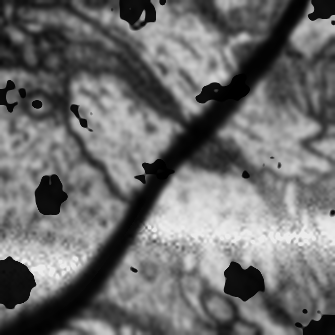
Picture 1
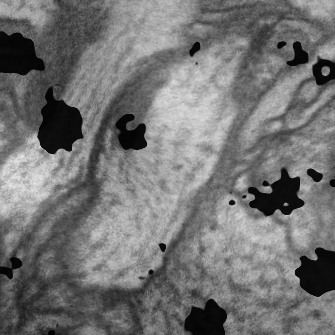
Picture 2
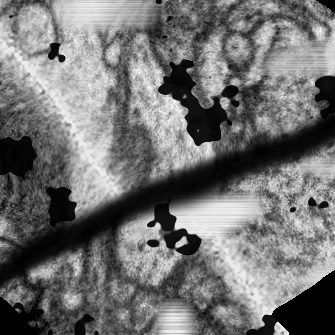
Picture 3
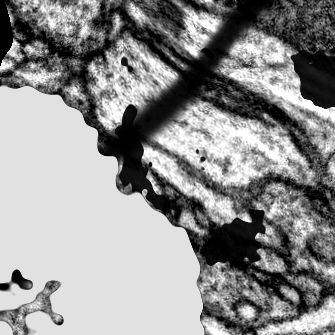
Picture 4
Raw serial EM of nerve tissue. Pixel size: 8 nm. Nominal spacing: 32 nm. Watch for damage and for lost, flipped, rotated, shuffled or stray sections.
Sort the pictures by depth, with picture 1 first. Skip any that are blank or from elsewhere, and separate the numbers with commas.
1, 2, 3, 4

